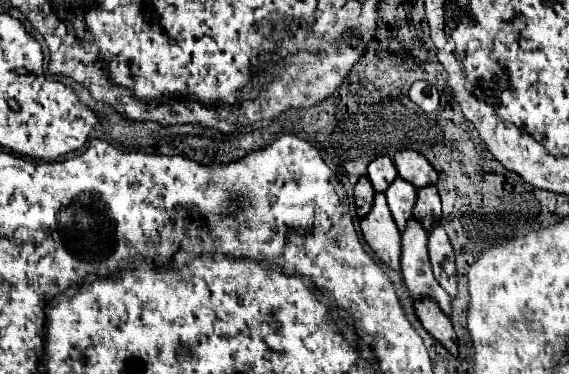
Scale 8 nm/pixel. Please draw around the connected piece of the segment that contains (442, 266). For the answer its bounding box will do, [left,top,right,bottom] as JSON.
[429,223,457,295]

